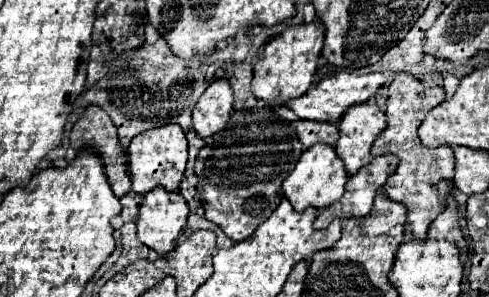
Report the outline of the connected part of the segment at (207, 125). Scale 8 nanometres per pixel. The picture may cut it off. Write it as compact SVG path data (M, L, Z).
M227 79L213 81L193 109L193 129L201 139L219 133L233 109L233 89Z

